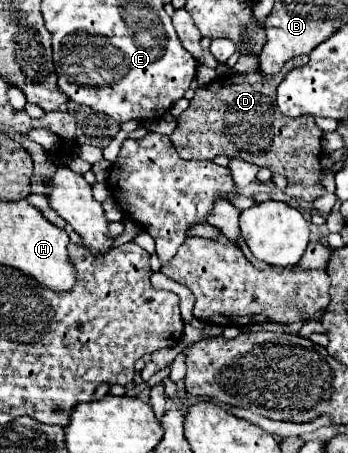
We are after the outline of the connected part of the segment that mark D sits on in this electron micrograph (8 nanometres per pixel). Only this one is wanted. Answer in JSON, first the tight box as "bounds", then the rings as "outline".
{"bounds":[169,55,325,201],"outline":[[[305,55],[295,57],[279,75],[263,75],[259,71],[247,75],[231,73],[199,87],[189,107],[177,117],[177,127],[169,137],[177,153],[183,159],[213,159],[215,155],[245,159],[287,177],[285,193],[293,199],[315,201],[325,195],[325,187],[321,185],[323,167],[319,163],[323,131],[311,115],[287,119],[275,103],[277,81],[283,81],[285,73],[307,61]]]}

